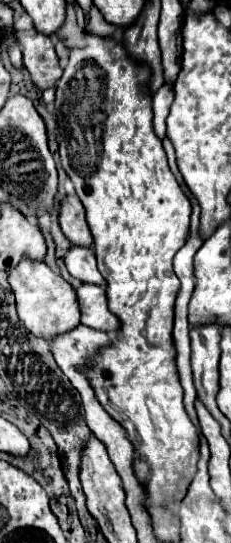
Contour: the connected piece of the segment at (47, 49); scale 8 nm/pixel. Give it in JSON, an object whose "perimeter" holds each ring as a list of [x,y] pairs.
{"perimeter":[[[31,29],[31,31],[19,33],[19,45],[23,51],[23,63],[31,75],[31,81],[41,91],[55,87],[63,71],[59,65],[59,57],[55,53],[53,39]]]}

